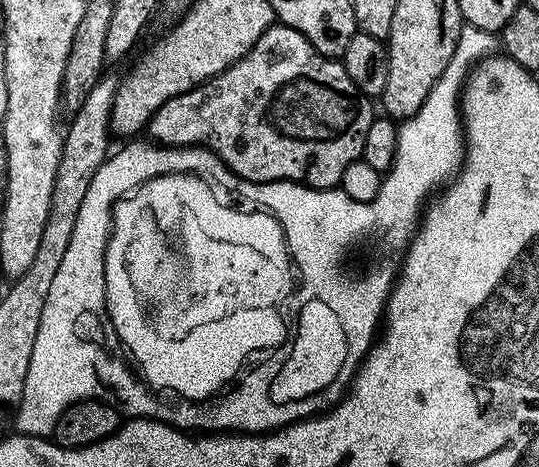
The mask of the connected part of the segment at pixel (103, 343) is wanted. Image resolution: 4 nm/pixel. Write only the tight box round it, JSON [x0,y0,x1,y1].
[16,25,498,435]

